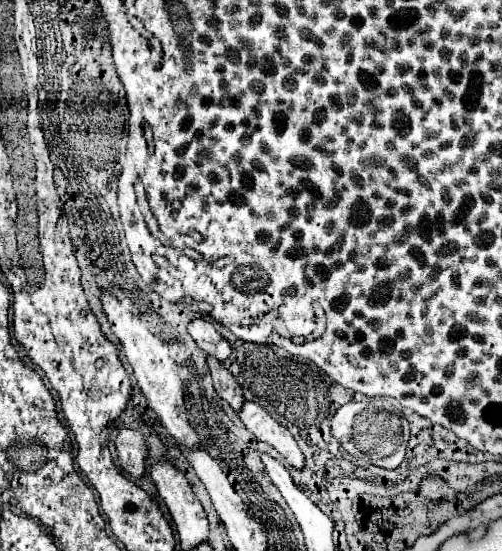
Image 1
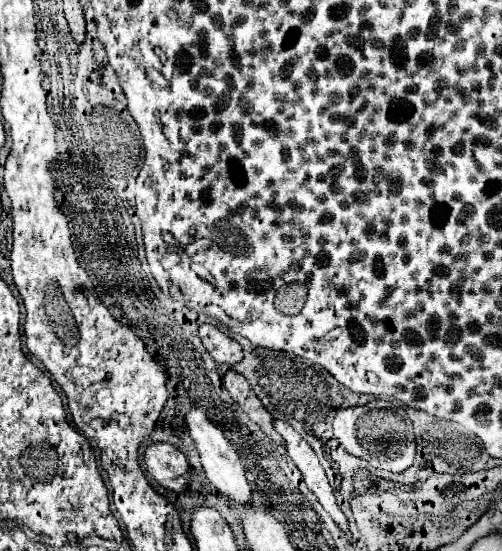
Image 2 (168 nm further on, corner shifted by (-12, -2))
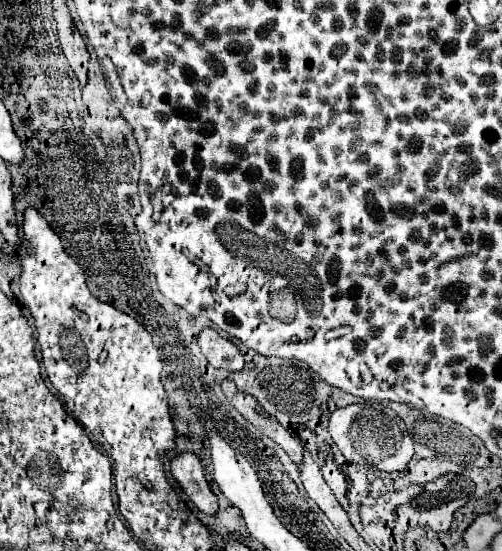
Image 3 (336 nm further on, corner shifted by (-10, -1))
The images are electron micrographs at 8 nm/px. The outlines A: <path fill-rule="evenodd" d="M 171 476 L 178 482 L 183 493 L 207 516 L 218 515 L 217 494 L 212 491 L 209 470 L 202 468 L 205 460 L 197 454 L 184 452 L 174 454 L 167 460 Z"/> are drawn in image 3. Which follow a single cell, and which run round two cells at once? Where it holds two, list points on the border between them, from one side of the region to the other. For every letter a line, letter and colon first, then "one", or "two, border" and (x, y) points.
A: one

